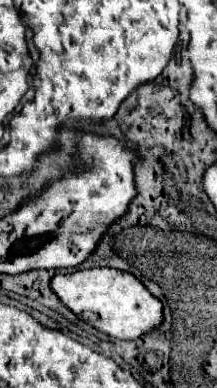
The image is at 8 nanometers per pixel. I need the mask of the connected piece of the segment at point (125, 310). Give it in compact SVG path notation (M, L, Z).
M91 268L75 270L71 274L55 274L51 288L81 320L119 340L139 340L163 324L161 300L151 296L145 284L137 276L131 276L131 272L117 268Z

